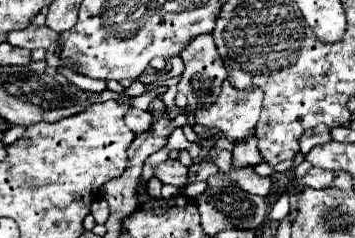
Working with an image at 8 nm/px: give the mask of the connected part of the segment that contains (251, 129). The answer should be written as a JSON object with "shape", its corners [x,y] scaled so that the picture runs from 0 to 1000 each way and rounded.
{"shape":[[[634,340],[623,416],[611,416],[583,466],[555,466],[549,500],[572,534],[617,542],[651,601],[685,601],[718,567],[735,424],[735,382],[668,382]]]}

